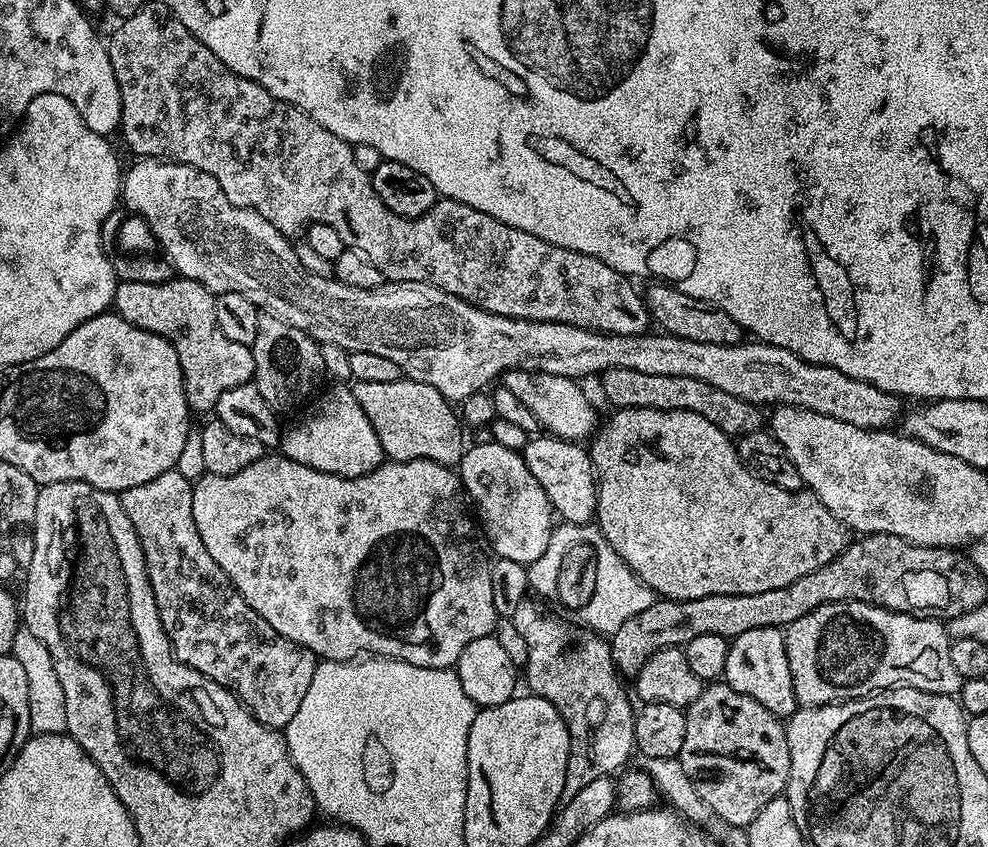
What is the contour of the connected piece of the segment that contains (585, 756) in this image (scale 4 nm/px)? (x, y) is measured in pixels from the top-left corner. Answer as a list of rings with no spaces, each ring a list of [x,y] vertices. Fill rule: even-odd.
[[[529,598],[518,606],[513,614],[514,626],[518,626],[518,634],[522,634],[523,640],[528,647],[528,688],[527,691],[533,696],[546,698],[558,710],[558,714],[566,722],[566,730],[570,734],[570,758],[566,766],[566,782],[562,790],[562,801],[574,798],[578,790],[583,790],[594,778],[612,776],[619,773],[625,767],[628,755],[634,752],[636,743],[636,718],[634,707],[628,701],[624,688],[620,685],[621,673],[616,670],[616,663],[612,660],[612,645],[607,639],[596,634],[587,634],[576,644],[573,652],[564,652],[568,644],[568,628],[560,620],[552,616],[543,616],[536,609],[535,599]]]

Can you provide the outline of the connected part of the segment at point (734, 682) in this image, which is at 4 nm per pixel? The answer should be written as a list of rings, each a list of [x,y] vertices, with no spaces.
[[[778,628],[746,630],[746,634],[735,637],[728,645],[726,670],[722,677],[738,694],[754,698],[777,718],[787,718],[796,711],[798,705],[794,694],[794,682],[790,678],[790,662],[786,658],[784,632]]]

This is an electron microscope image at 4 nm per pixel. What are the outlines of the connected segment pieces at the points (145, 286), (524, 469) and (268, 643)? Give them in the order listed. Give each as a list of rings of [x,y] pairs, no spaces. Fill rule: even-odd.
[[[173,278],[155,284],[154,282],[126,282],[119,281],[116,286],[115,311],[126,322],[138,326],[142,330],[150,330],[162,338],[166,338],[174,346],[178,354],[178,362],[182,366],[182,378],[184,389],[188,399],[189,409],[200,412],[215,409],[218,398],[226,394],[226,390],[234,390],[234,386],[242,386],[249,383],[254,377],[254,358],[249,345],[242,342],[233,342],[222,334],[218,327],[218,317],[214,315],[214,302],[216,296],[206,286],[202,286],[193,280]]]
[[[493,442],[476,444],[473,448],[471,445],[460,459],[458,475],[460,481],[464,483],[467,499],[474,505],[479,523],[480,520],[484,523],[484,532],[488,535],[488,540],[492,543],[493,550],[497,552],[495,555],[499,559],[527,566],[542,558],[542,550],[546,550],[550,542],[550,534],[554,527],[554,513],[552,504],[546,498],[546,490],[538,486],[538,478],[530,474],[530,466],[526,466],[523,455],[519,451],[507,449],[506,446]]]
[[[173,470],[166,474],[158,474],[158,478],[150,478],[150,482],[142,482],[142,486],[130,486],[130,490],[119,493],[122,510],[126,510],[126,518],[130,518],[130,526],[134,526],[134,534],[138,534],[138,542],[142,546],[142,554],[146,562],[146,574],[150,578],[150,586],[154,590],[154,602],[158,606],[162,626],[170,638],[174,654],[183,664],[206,674],[206,678],[218,682],[223,688],[229,688],[252,711],[254,718],[258,718],[258,722],[262,722],[268,728],[283,730],[288,727],[290,718],[294,718],[294,714],[298,714],[298,706],[302,706],[302,698],[306,698],[306,690],[310,690],[310,682],[314,678],[318,657],[308,648],[290,642],[290,638],[278,634],[274,630],[274,626],[270,626],[270,622],[266,622],[266,618],[262,618],[262,614],[258,614],[244,601],[242,594],[232,585],[230,578],[222,570],[222,566],[218,566],[218,562],[214,562],[214,558],[210,558],[210,550],[206,550],[206,546],[198,534],[198,526],[194,526],[192,486],[193,481],[182,478],[180,472]]]

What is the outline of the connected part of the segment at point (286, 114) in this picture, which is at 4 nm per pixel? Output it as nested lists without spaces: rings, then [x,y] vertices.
[[[146,2],[134,15],[123,17],[117,24],[120,25],[117,26],[116,33],[110,38],[107,37],[106,43],[110,54],[110,66],[114,66],[114,78],[118,78],[118,90],[122,98],[122,114],[118,132],[119,135],[124,135],[124,144],[133,152],[133,157],[170,160],[178,164],[194,166],[198,170],[210,174],[210,178],[214,178],[214,182],[218,182],[218,186],[222,186],[226,198],[230,198],[230,202],[234,202],[234,206],[249,208],[262,214],[262,218],[266,218],[266,222],[270,222],[270,226],[274,226],[289,238],[299,237],[310,224],[334,226],[334,230],[338,230],[338,238],[342,238],[342,242],[347,247],[365,252],[370,258],[370,262],[374,262],[374,266],[378,266],[378,270],[382,270],[385,281],[401,280],[402,282],[429,284],[438,290],[446,290],[446,294],[454,294],[465,300],[467,304],[478,306],[490,314],[509,316],[515,320],[545,320],[555,324],[573,324],[579,328],[591,328],[593,332],[613,332],[631,336],[642,336],[649,331],[650,317],[645,297],[641,293],[640,296],[636,293],[636,288],[632,285],[633,281],[629,277],[606,266],[606,262],[598,262],[598,258],[578,254],[574,250],[566,250],[562,246],[554,246],[550,242],[542,242],[542,238],[538,238],[534,234],[526,234],[526,230],[506,226],[502,222],[498,222],[498,218],[490,218],[490,214],[482,214],[482,210],[474,210],[474,206],[466,206],[462,202],[437,199],[433,208],[417,220],[408,220],[404,216],[394,214],[386,206],[382,206],[382,198],[378,198],[378,194],[374,194],[371,175],[366,170],[362,170],[362,166],[358,166],[358,162],[354,162],[353,145],[338,138],[338,134],[330,134],[330,130],[326,130],[326,126],[314,122],[314,118],[310,118],[294,105],[274,98],[256,81],[247,80],[231,72],[211,50],[202,46],[202,42],[198,42],[198,38],[194,38],[194,34],[190,34],[190,30],[186,30],[186,26],[182,26],[182,22],[178,22],[176,17],[169,13],[167,6],[162,2],[156,2],[156,4]]]

